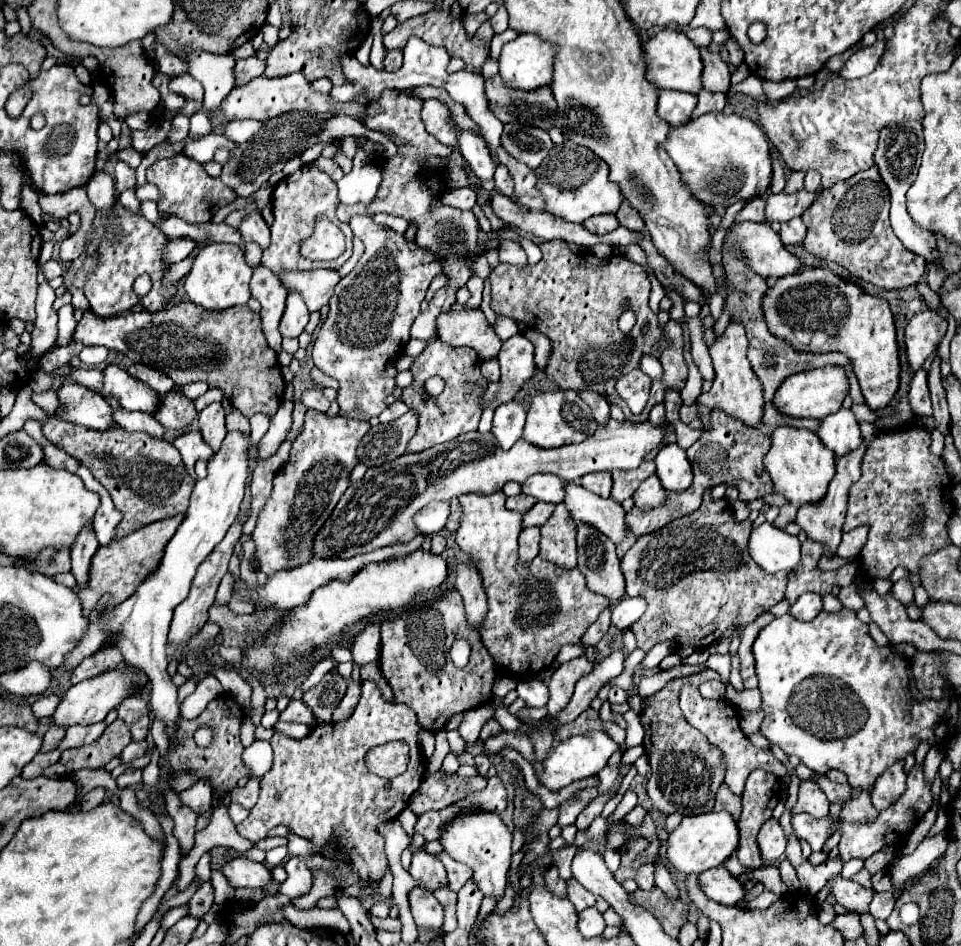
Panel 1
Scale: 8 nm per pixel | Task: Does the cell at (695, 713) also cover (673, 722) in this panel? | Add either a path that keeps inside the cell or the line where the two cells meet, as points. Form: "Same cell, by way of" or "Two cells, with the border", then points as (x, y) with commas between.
Two cells, with the border (698, 688), (692, 684), (685, 684), (681, 688), (681, 710), (691, 726), (700, 730), (711, 744), (721, 749), (721, 752), (724, 754), (724, 760)

